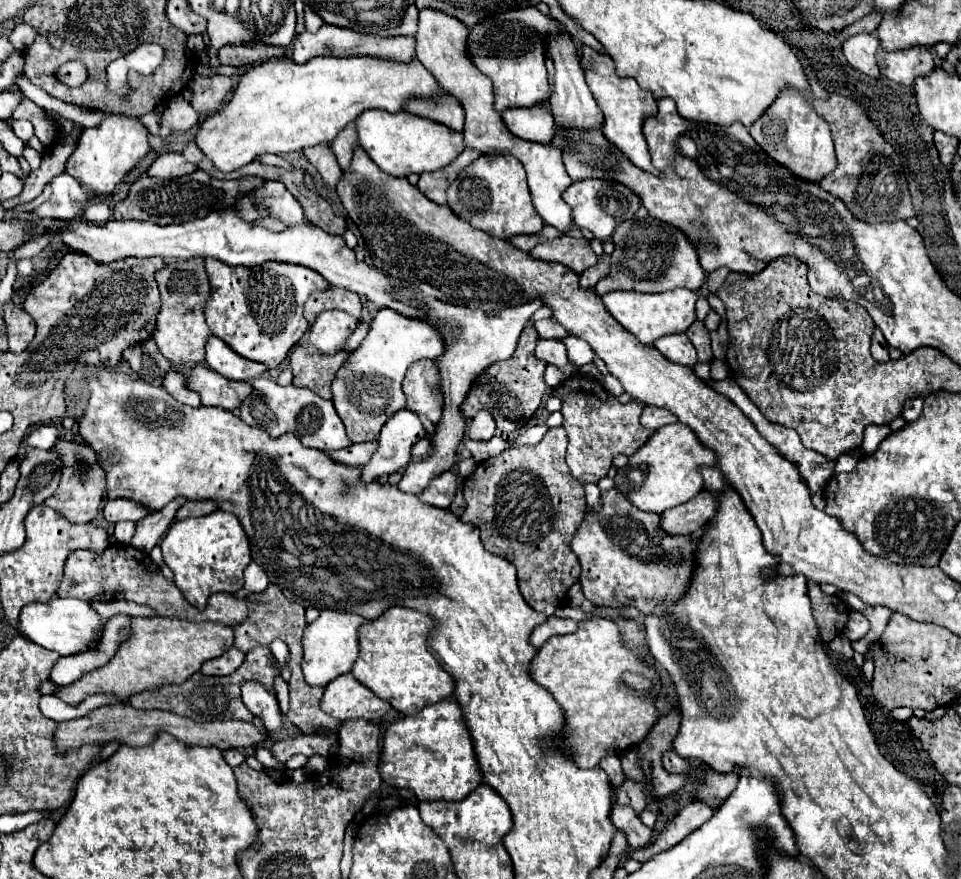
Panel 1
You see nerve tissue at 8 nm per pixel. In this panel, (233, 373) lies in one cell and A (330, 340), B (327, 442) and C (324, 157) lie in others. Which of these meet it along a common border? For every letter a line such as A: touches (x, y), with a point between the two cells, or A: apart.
A: apart
B: touches (256, 376)
C: apart

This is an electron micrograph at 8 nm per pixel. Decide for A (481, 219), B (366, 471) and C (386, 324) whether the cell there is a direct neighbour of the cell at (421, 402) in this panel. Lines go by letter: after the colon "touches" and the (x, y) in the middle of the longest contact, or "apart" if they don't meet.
A: apart
B: touches (412, 411)
C: touches (405, 376)

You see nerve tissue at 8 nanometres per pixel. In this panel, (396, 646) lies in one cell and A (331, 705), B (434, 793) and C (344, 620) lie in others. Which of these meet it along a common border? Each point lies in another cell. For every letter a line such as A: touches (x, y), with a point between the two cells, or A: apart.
A: touches (370, 689)
B: touches (426, 705)
C: touches (358, 645)

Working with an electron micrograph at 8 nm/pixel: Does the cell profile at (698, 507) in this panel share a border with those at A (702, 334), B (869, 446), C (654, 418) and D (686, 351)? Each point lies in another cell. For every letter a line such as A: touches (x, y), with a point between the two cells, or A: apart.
A: apart
B: apart
C: apart
D: apart

